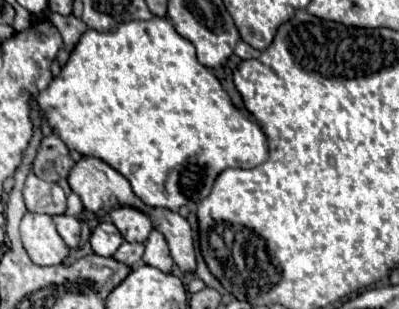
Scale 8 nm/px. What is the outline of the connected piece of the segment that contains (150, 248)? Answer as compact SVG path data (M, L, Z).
M153 229L149 239L145 241L143 261L147 265L153 265L153 267L165 271L165 273L169 273L173 269L173 259L171 259L171 253L169 253L169 245L167 245L165 235L161 231Z

